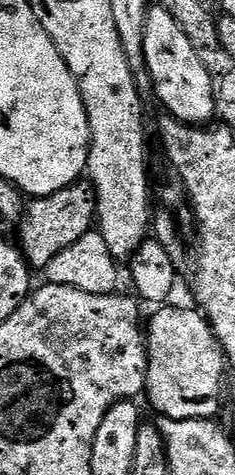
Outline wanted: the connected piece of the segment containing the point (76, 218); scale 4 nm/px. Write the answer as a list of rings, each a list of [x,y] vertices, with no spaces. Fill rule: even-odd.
[[[75,183],[68,186],[67,189],[61,189],[47,197],[31,200],[25,206],[22,223],[16,230],[16,241],[22,250],[22,256],[25,257],[27,265],[30,266],[31,270],[45,271],[65,248],[72,247],[78,239],[84,238],[87,232],[95,228],[97,215],[98,201],[94,197],[94,186],[89,183]]]

